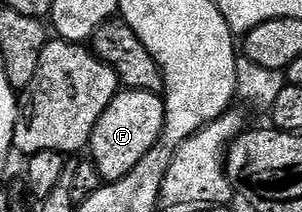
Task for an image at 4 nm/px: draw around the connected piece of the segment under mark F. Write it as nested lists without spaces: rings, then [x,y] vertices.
[[[138,88],[118,91],[111,106],[103,110],[99,122],[95,122],[95,130],[89,139],[87,149],[91,161],[97,168],[102,181],[122,180],[159,142],[163,134],[165,121],[165,101],[161,96],[144,92]]]

